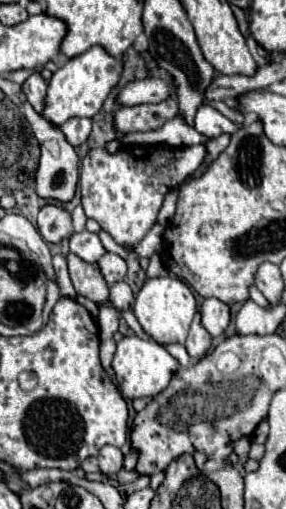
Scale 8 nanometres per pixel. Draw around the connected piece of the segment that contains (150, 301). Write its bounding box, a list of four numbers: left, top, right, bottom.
[133,276,197,344]

